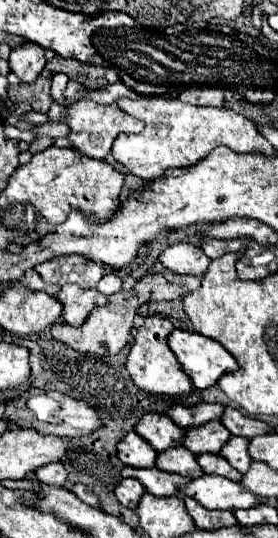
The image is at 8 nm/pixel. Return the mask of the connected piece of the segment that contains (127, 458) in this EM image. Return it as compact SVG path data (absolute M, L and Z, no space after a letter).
M128 433L120 443L118 443L118 457L124 465L128 467L156 467L158 453L152 449L152 445L146 443L138 433Z

